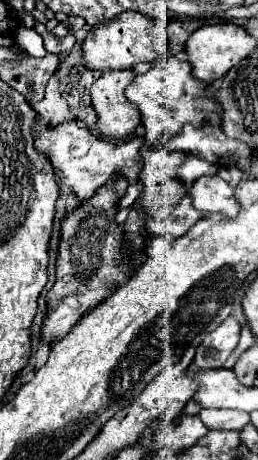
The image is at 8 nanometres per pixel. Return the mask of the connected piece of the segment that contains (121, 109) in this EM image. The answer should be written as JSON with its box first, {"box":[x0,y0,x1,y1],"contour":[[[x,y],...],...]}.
{"box":[92,69,140,137],"contour":[[[132,69],[106,71],[92,85],[92,103],[98,113],[98,131],[106,137],[126,137],[140,125],[140,111],[124,97],[126,85],[136,77]]]}

